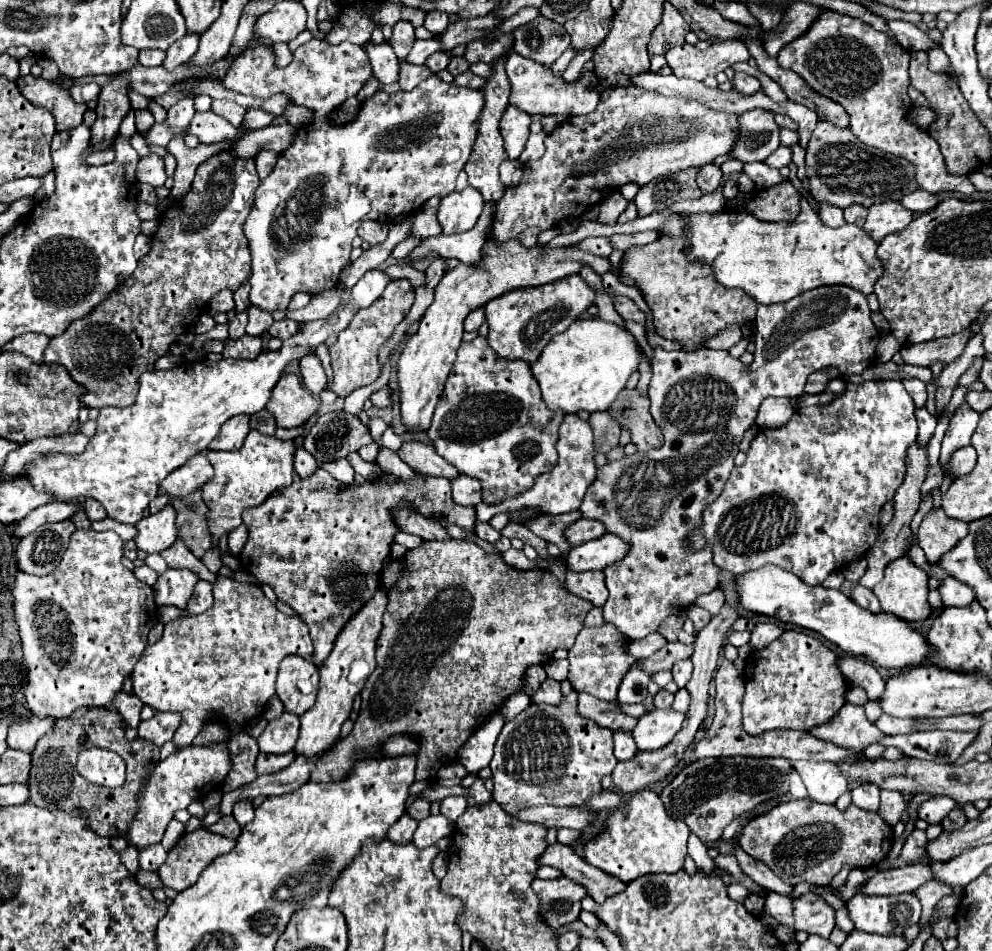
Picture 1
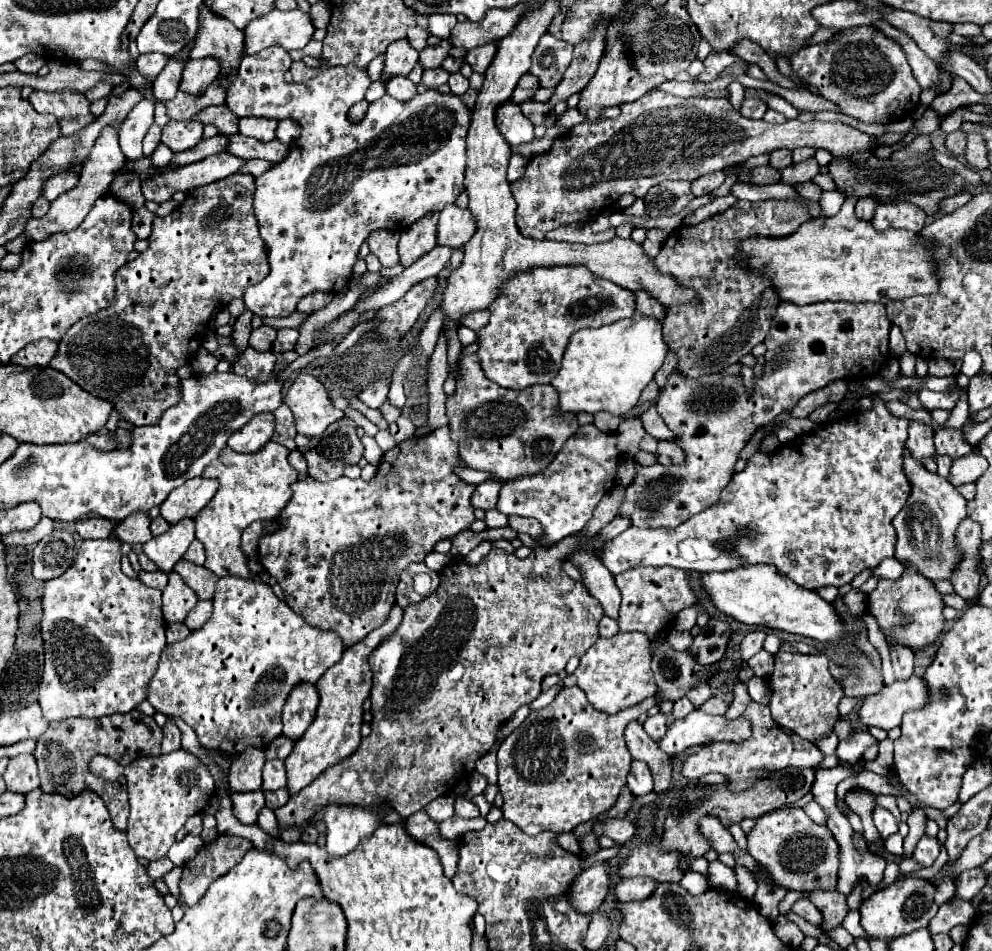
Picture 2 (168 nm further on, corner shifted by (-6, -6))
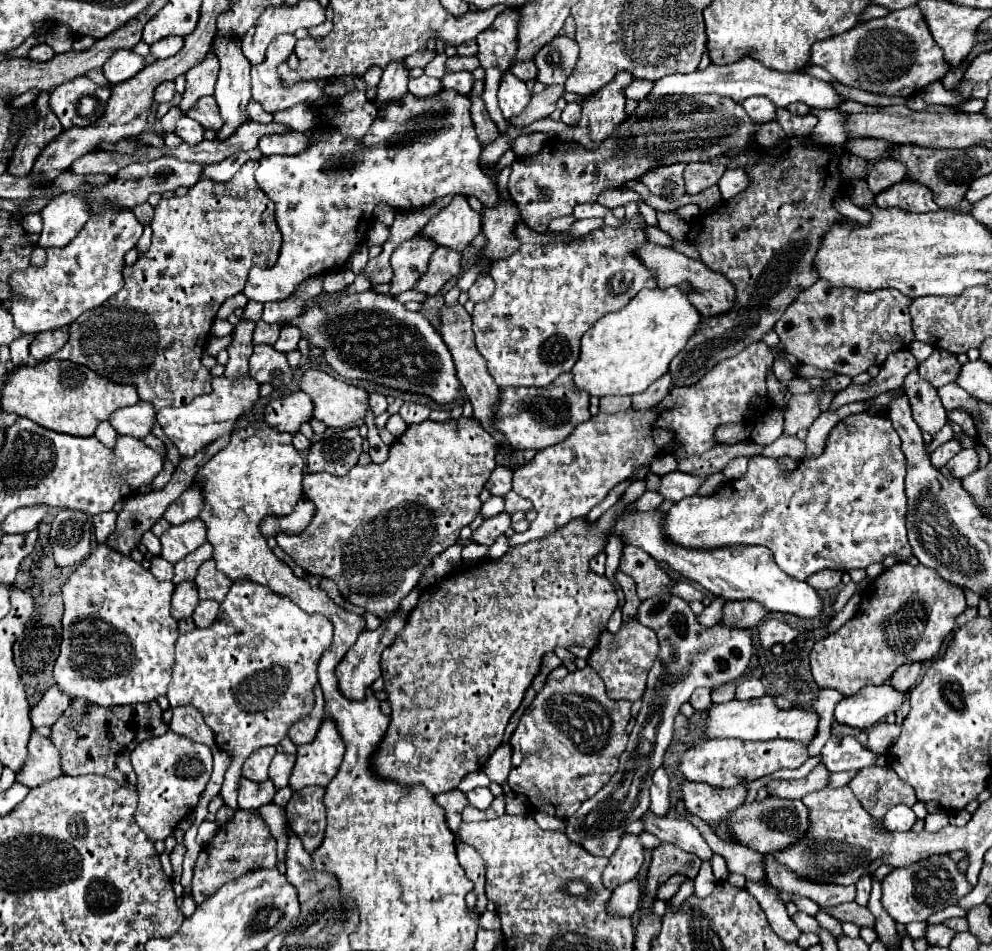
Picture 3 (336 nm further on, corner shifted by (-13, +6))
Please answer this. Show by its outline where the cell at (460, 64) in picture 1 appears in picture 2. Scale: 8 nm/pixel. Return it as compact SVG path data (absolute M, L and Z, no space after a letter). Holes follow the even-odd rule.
M456 72L456 74L452 74L452 76L450 76L448 86L450 86L450 94L462 96L462 94L468 90L468 80L466 80L460 72Z

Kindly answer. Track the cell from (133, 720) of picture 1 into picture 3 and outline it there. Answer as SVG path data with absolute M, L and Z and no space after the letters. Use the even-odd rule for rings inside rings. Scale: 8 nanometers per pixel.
M247 778L239 780L239 808L243 810L257 810L263 804L269 804L275 796L275 786L271 780L265 782L251 782Z

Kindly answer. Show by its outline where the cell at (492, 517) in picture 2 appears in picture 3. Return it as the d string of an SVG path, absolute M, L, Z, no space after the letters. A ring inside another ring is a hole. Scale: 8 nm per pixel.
M491 496L491 498L483 504L481 514L483 514L483 518L489 518L489 516L495 516L495 514L499 514L499 512L503 512L503 510L505 510L503 498L501 498L501 496Z

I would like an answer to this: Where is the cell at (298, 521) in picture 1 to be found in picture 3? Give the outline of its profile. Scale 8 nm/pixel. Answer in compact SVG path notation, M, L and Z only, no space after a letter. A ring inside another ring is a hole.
M461 416L459 420L425 420L413 424L391 444L389 458L383 464L353 466L345 476L327 472L305 474L303 494L315 502L315 516L301 534L291 536L279 532L275 536L277 546L289 554L305 574L333 580L347 602L385 618L393 614L399 602L417 586L419 574L431 564L431 558L453 546L461 528L469 526L479 514L479 494L495 468L495 450L497 442L475 418Z

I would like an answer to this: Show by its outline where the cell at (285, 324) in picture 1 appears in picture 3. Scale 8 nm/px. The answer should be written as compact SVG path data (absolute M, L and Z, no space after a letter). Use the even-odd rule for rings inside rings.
M287 324L287 326L283 326L279 340L275 342L275 350L279 350L279 352L291 352L291 350L297 348L299 340L301 340L301 330L297 330L295 326Z

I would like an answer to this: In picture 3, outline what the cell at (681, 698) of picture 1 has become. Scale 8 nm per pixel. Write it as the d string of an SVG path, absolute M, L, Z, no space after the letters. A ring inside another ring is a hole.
M743 680L741 684L737 684L735 700L751 700L763 694L765 694L765 684L761 680Z

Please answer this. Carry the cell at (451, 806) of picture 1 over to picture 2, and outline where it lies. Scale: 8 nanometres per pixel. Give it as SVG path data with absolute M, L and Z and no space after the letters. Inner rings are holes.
M456 798L456 814L462 818L476 818L476 816L480 816L480 810L472 800Z

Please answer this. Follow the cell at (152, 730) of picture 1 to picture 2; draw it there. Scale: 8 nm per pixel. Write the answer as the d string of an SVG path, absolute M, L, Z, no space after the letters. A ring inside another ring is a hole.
M168 722L164 726L164 740L162 740L162 752L168 754L172 750L180 750L180 738L182 738L182 732L180 728L174 724L174 722Z

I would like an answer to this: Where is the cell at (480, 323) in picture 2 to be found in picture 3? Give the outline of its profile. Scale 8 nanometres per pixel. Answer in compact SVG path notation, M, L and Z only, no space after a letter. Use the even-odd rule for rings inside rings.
M487 276L487 278L477 278L477 282L469 288L467 294L469 294L471 302L479 304L479 302L487 302L493 296L493 290L495 290L493 280L491 280L491 276Z

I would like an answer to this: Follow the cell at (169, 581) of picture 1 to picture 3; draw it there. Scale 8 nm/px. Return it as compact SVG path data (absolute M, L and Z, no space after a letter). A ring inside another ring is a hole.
M193 580L179 582L179 584L175 586L173 600L171 600L171 614L173 614L173 618L181 620L181 618L191 616L197 604L199 604L199 596L197 596L197 586L195 586L195 582L193 582Z

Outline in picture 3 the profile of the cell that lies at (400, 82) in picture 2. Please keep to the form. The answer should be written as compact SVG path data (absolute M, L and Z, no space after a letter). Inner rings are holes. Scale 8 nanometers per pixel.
M419 76L419 78L409 78L409 92L415 96L431 96L441 90L441 80L429 78L429 76Z

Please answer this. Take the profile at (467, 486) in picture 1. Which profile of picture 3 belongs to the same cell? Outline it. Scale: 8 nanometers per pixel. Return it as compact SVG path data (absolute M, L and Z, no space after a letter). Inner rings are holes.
M497 466L493 470L493 474L489 476L485 488L493 494L493 496L505 496L511 490L511 474L513 470L507 466Z

